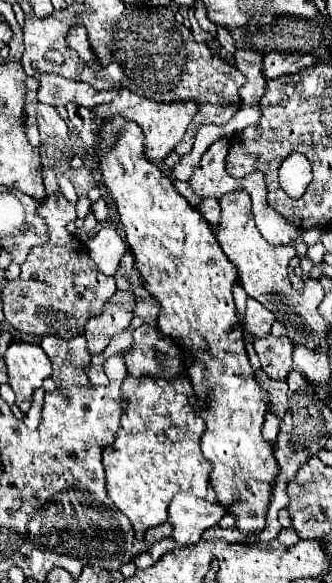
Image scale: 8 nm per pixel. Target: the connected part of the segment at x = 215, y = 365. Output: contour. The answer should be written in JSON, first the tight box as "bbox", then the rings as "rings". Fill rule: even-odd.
{"bbox":[96,116,280,540],"rings":[[[120,116],[108,118],[96,132],[96,140],[96,158],[100,164],[102,180],[118,206],[118,214],[126,230],[126,242],[132,254],[136,256],[138,270],[144,278],[144,288],[160,302],[158,330],[160,334],[178,342],[184,350],[192,352],[198,360],[196,364],[188,366],[188,376],[192,380],[196,396],[206,398],[200,416],[206,424],[202,436],[202,452],[206,460],[212,462],[210,484],[216,490],[218,502],[228,510],[230,516],[236,518],[236,528],[248,540],[254,540],[264,530],[272,486],[280,474],[280,466],[276,464],[276,458],[272,454],[272,444],[262,436],[268,400],[264,400],[264,390],[256,382],[254,368],[248,362],[244,336],[238,324],[236,304],[232,298],[232,286],[240,280],[238,268],[224,256],[212,232],[212,226],[200,216],[200,212],[194,206],[188,204],[184,196],[176,192],[164,170],[158,164],[148,162],[148,158],[144,156],[142,128],[136,122],[124,120]],[[106,140],[114,140],[114,144],[108,148]]]}

